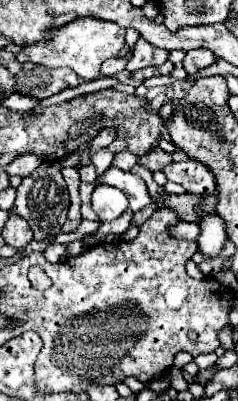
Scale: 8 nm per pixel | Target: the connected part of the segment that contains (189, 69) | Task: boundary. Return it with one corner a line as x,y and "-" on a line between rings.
191,50
191,52
187,52
187,56
185,56
185,60
183,60
183,68
185,68
185,72
191,76
191,74
195,74
197,70
201,70
201,68
205,68
205,66
211,66
215,62
215,56
211,54
211,52
207,52
207,50

